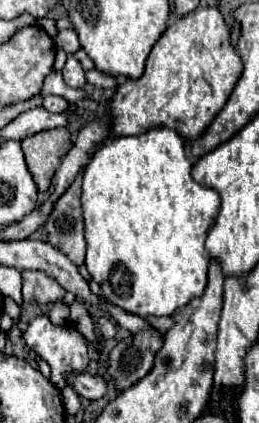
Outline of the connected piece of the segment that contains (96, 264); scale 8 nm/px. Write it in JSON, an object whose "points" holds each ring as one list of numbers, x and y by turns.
{"points":[[152,127,142,135,104,141,84,169,82,217,86,267,90,277,100,283,102,293,126,311,154,317,172,315,174,309,204,293,210,263,204,241,220,211,220,195,212,187,196,183,190,169,184,139,168,127]]}

